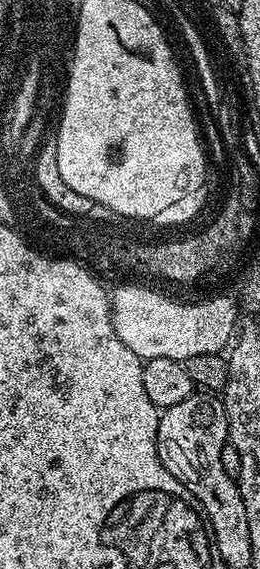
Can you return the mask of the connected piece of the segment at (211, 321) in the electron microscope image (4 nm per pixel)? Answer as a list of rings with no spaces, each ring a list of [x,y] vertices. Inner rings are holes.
[[[129,289],[118,291],[110,313],[117,319],[118,333],[122,338],[126,339],[124,332],[130,332],[130,340],[125,340],[125,346],[132,348],[132,352],[143,360],[171,358],[183,363],[188,356],[217,354],[227,349],[236,334],[237,319],[230,302],[226,301],[207,302],[202,306],[179,306],[146,293],[146,290]],[[120,320],[130,320],[130,326],[120,326]]]

